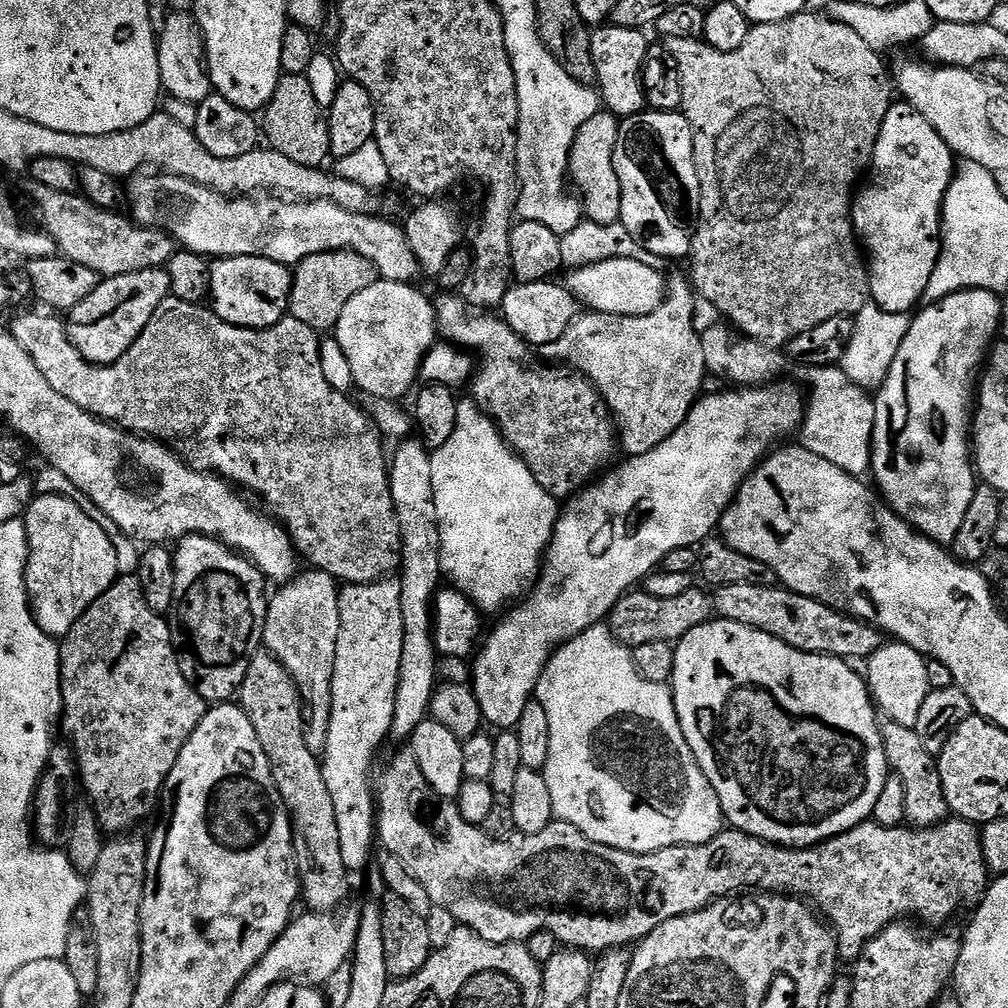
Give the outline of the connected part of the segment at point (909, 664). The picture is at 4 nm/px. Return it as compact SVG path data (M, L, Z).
M888 642L873 656L867 657L866 664L868 664L866 683L877 709L887 719L901 724L903 728L915 728L918 714L922 711L922 702L926 702L930 691L926 678L928 660L910 646Z

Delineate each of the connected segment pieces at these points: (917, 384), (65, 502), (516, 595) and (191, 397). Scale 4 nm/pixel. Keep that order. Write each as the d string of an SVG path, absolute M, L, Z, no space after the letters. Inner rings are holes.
M961 288L946 298L929 303L929 308L921 307L911 317L906 338L902 338L902 346L898 346L894 366L890 366L886 382L879 385L874 396L876 417L871 475L876 475L876 484L884 495L883 503L893 508L917 532L929 536L935 544L951 545L978 487L978 476L970 455L970 429L974 424L978 381L1002 327L1000 319L1004 316L1004 304L1000 298L990 290Z
M40 494L25 509L22 517L28 539L24 575L28 602L38 626L53 638L63 638L74 622L86 614L88 607L110 590L122 572L116 548L108 537L109 529L87 507L84 508L79 508L68 496Z
M468 398L458 403L454 434L432 452L432 469L434 506L438 506L440 523L441 573L477 606L489 604L504 610L515 605L538 580L544 552L556 529L557 497L538 486L538 478L505 442L492 417Z
M169 298L162 302L162 306L158 306L154 318L150 318L146 330L142 330L142 334L130 346L130 350L126 350L126 354L122 354L122 358L118 358L112 364L101 366L82 359L76 347L69 342L65 321L59 315L44 315L48 316L28 312L25 316L18 317L16 321L11 321L10 331L18 346L26 350L26 354L30 354L34 366L42 370L42 378L46 378L46 382L50 382L50 386L54 386L54 390L58 390L62 398L70 398L74 406L82 406L84 412L98 417L99 420L107 420L109 424L115 424L125 432L134 432L149 440L159 440L199 472L215 473L241 489L249 488L250 491L257 492L273 508L271 511L275 519L288 529L297 553L303 559L305 556L315 571L325 572L338 582L350 585L372 584L376 580L391 577L399 569L400 527L398 518L394 514L394 498L390 494L386 452L384 456L385 441L376 429L376 425L372 423L369 413L365 409L363 412L354 401L347 400L350 398L345 393L339 392L326 382L319 357L321 337L310 326L306 326L306 322L298 322L289 314L272 328L239 328L222 322L222 318L218 318L215 312L207 307Z

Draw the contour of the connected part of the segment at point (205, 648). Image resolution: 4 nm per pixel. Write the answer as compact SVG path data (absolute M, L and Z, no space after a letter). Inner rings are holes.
M182 536L174 548L174 602L170 613L172 644L184 677L194 690L215 706L231 701L239 693L248 663L261 651L269 593L264 593L266 578L247 556L227 548L214 536Z

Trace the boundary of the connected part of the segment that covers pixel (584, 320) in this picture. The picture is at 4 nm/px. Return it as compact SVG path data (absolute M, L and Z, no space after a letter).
M676 276L667 281L666 299L656 310L645 316L611 316L601 312L585 311L558 338L549 344L539 345L538 352L545 361L574 368L584 373L590 383L600 391L618 433L618 444L628 456L641 456L666 442L690 414L702 395L700 387L704 376L709 375L706 357L700 341L701 333L696 328L697 297L687 279Z

